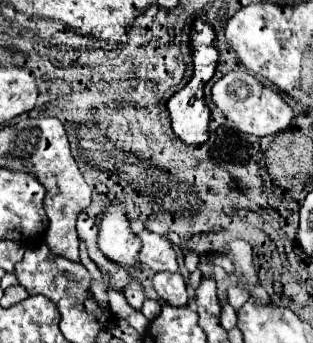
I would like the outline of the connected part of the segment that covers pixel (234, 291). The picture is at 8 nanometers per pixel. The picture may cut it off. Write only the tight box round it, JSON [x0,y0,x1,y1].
[228,287,250,311]

